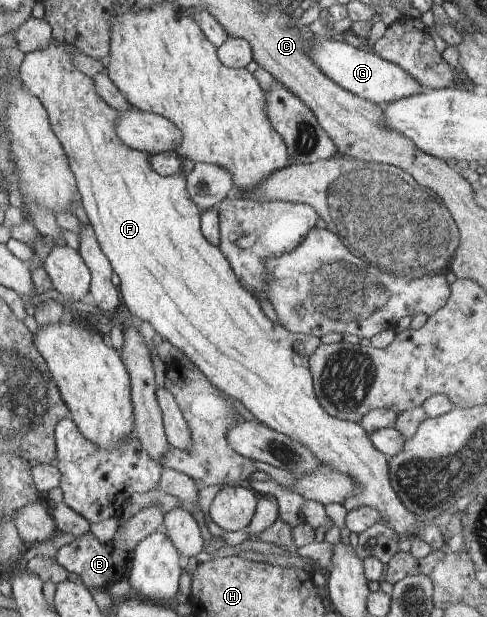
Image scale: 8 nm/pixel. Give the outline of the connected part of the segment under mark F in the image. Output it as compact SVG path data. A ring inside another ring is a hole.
M55 41L45 50L27 54L20 76L26 89L43 102L53 131L69 156L71 170L79 184L82 205L101 249L120 279L120 293L130 314L149 322L157 335L181 351L218 390L241 402L255 419L295 442L305 444L328 467L327 470L349 474L359 484L359 492L343 502L342 507L347 513L362 507L375 508L381 512L382 522L395 534L403 537L419 532L419 538L425 540L431 551L441 550L446 544L441 532L435 526L423 526L424 520L409 512L400 502L393 490L390 462L375 447L367 430L361 423L333 417L321 404L310 370L310 357L322 346L319 337L293 334L265 316L255 296L251 296L241 284L224 252L205 238L202 211L189 196L187 176L183 172L173 177L158 174L149 162L148 153L121 142L115 132L119 111L97 94L95 82L75 66L73 50L65 45Z

